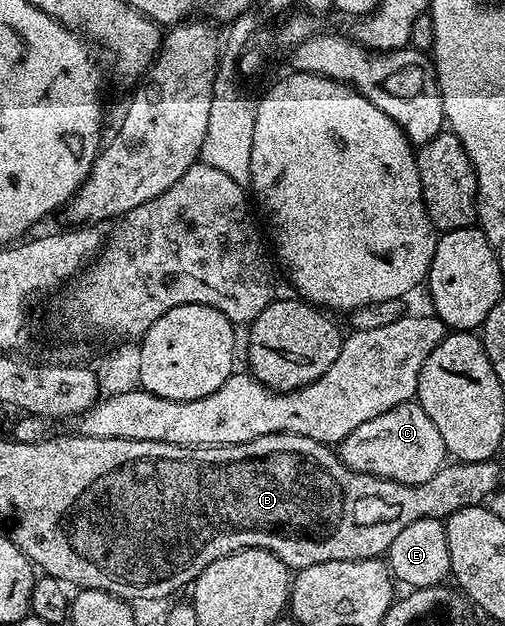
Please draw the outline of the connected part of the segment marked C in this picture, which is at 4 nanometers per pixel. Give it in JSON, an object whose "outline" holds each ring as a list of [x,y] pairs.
{"outline":[[[416,402],[392,406],[380,418],[356,426],[348,438],[337,445],[338,456],[352,470],[367,472],[373,476],[383,476],[401,484],[423,484],[428,482],[447,463],[448,453],[440,430],[432,426],[432,418]]]}

